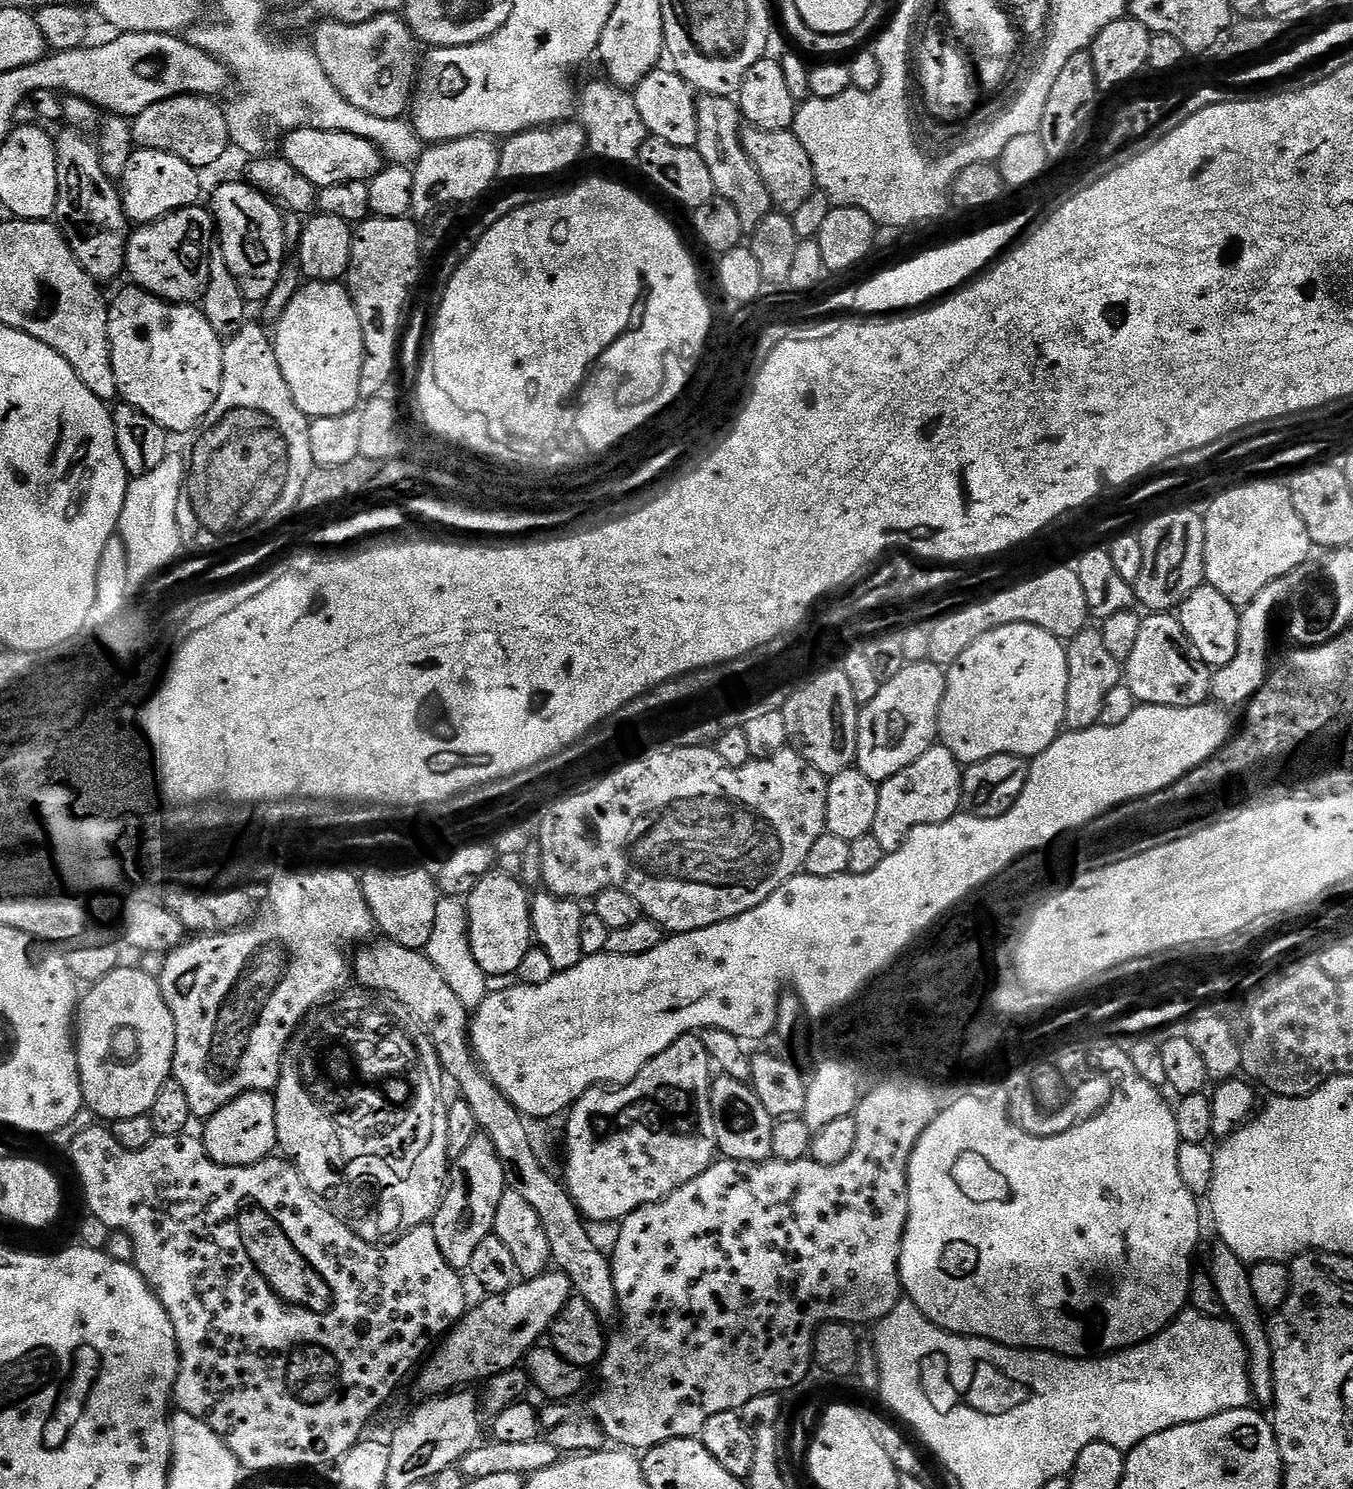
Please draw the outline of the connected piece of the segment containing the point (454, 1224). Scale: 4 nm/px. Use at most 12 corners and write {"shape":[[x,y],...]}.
{"shape":[[477,1134],[451,1161],[434,1217],[450,1267],[493,1235],[504,1167]]}

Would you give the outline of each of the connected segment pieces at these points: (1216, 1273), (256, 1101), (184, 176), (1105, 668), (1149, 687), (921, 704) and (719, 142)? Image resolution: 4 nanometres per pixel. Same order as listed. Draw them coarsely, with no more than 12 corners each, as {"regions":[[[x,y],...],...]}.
{"regions":[[[1216,1242],[1206,1265],[1248,1351],[1257,1405],[1275,1401],[1274,1354],[1249,1265]],[[244,1092],[203,1121],[204,1153],[245,1168],[277,1151],[274,1099]],[[133,151],[122,177],[133,225],[199,201],[197,169],[174,154]],[[1095,627],[1067,641],[1069,729],[1095,728],[1122,664]],[[1177,615],[1142,618],[1124,662],[1141,705],[1209,701],[1213,669]],[[907,663],[860,708],[879,786],[937,743],[945,669]],[[735,99],[696,101],[696,149],[750,234],[774,211]]]}

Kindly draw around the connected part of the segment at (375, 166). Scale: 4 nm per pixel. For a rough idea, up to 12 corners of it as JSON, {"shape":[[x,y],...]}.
{"shape":[[293,128],[279,155],[317,189],[372,181],[386,161],[366,138]]}

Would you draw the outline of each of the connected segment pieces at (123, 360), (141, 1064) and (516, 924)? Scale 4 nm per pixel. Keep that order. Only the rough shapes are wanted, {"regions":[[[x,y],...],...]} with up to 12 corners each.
{"regions":[[[128,286],[108,337],[123,403],[188,432],[220,393],[203,311]],[[155,975],[83,993],[87,1111],[147,1116],[172,1076],[174,1014]],[[491,870],[466,896],[485,976],[511,977],[534,946],[530,892]]]}

